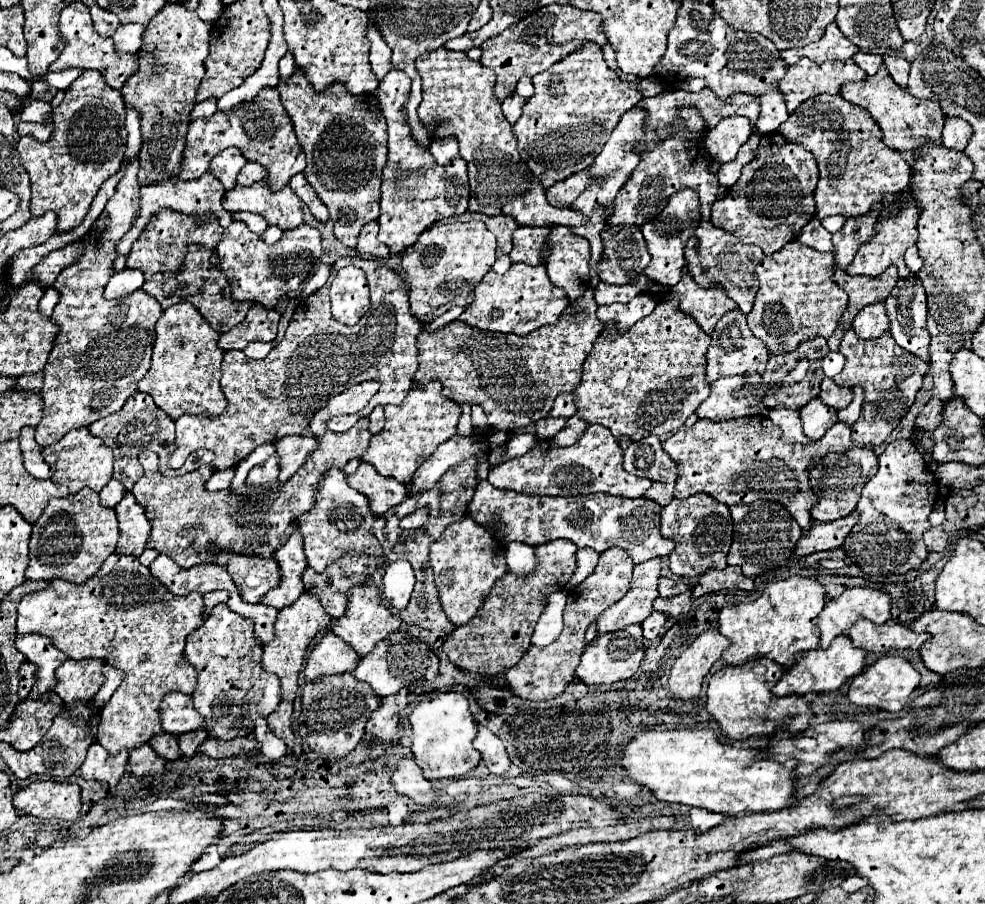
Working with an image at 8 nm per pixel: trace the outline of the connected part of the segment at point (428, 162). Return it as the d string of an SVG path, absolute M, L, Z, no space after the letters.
M392 69L376 89L380 109L388 123L388 163L382 177L378 239L388 245L390 255L402 253L406 247L416 243L418 235L434 221L466 213L470 199L464 159L458 157L450 165L436 165L428 149L422 149L414 143L406 125L406 117L402 113L402 105L408 101L408 93L410 79L396 69Z

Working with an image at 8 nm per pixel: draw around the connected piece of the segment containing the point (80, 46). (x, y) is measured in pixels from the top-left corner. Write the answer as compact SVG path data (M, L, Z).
M72 1L68 7L62 9L62 13L60 13L60 41L64 43L64 51L60 51L60 55L52 63L50 71L62 71L68 67L96 69L98 73L102 73L102 77L106 79L106 83L112 89L120 89L124 85L124 81L138 69L136 55L116 55L112 39L104 39L94 31L90 11L80 1Z

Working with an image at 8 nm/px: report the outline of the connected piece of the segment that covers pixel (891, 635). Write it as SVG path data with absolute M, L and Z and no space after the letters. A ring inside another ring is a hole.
M860 619L850 629L850 639L864 651L884 653L890 649L920 649L930 639L928 633L914 633L910 627L900 623L876 625L868 619Z

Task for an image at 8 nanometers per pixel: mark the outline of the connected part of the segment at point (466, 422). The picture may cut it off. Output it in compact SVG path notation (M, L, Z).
M462 403L460 409L462 409L462 415L460 415L460 421L458 421L458 433L460 435L470 435L474 431L472 421L470 421L470 405Z

